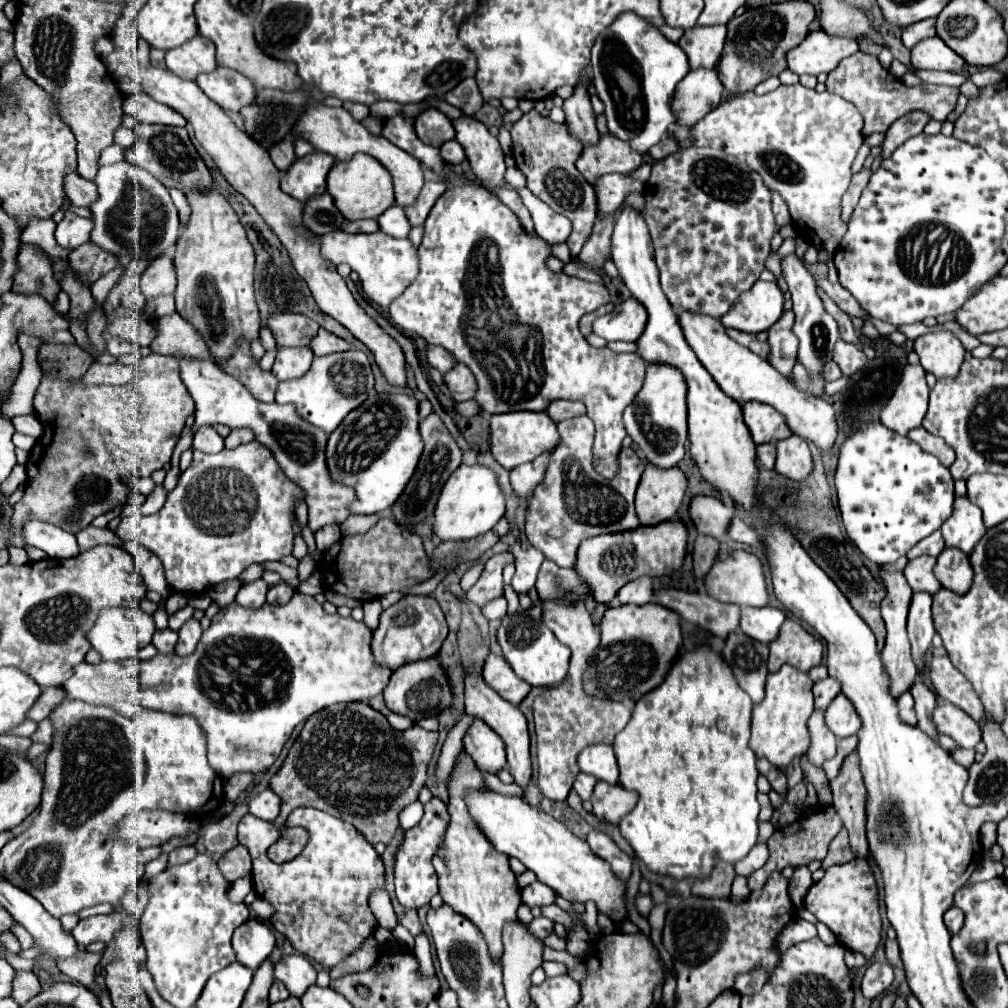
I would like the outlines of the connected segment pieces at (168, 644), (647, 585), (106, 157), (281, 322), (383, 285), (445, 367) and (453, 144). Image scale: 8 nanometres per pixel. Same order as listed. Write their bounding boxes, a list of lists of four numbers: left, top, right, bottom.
[[153,628,177,654],[617,576,653,604],[99,144,125,166],[269,314,319,346],[309,228,419,308],[427,346,459,374],[441,140,465,164]]

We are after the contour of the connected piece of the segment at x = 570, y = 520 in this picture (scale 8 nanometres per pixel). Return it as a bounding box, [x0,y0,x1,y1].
[525,416,645,568]

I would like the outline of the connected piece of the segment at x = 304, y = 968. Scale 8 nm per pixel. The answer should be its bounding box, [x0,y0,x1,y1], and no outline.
[273,954,317,996]

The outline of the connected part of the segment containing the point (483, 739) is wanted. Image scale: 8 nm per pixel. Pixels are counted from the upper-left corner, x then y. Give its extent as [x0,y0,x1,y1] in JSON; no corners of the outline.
[463,718,507,774]

